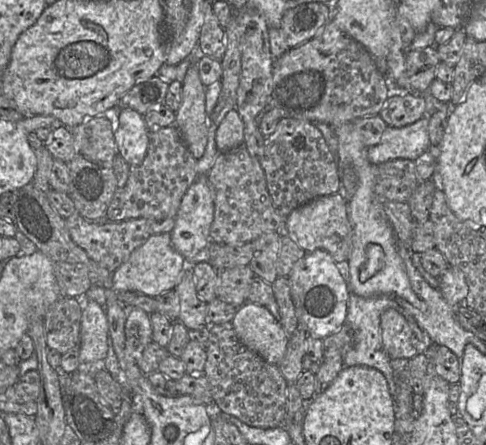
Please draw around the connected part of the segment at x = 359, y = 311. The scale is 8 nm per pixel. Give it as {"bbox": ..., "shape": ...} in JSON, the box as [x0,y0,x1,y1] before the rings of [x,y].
{"bbox":[344,293,402,402],"shape":[[[350,293],[345,323],[350,324],[354,330],[354,346],[345,355],[344,367],[365,365],[382,372],[388,382],[389,392],[395,402],[395,397],[397,397],[396,375],[391,366],[391,358],[383,346],[381,333],[381,315],[389,308],[396,309],[402,313],[402,307],[398,305],[393,296],[361,297]]]}

